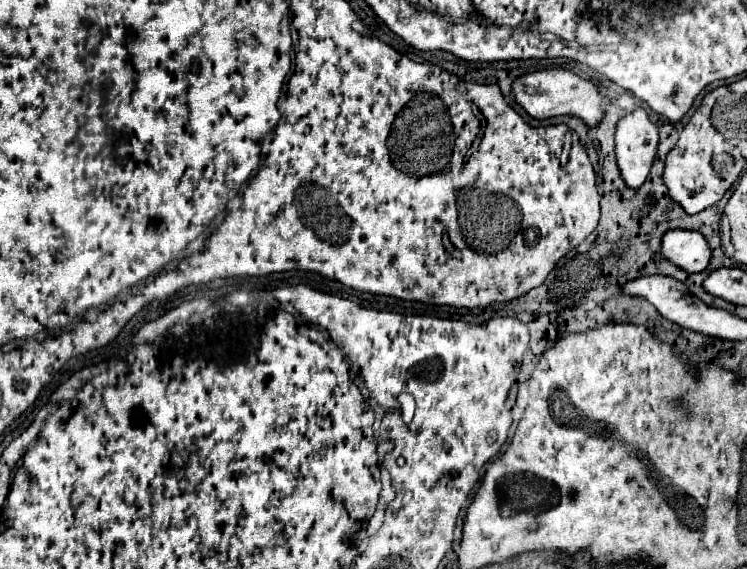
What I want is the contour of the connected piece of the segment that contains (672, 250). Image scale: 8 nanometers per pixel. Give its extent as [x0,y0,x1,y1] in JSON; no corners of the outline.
[662,230,710,272]

